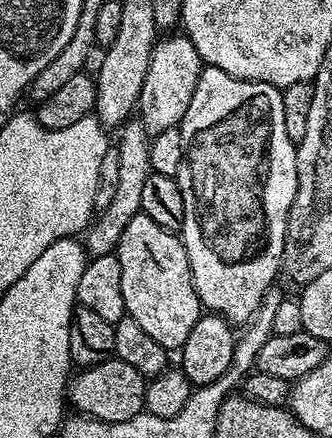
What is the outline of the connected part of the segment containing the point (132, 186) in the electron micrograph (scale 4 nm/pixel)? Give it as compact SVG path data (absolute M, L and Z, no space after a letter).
M138 118L129 119L118 129L117 135L119 135L117 147L120 152L117 192L113 202L105 206L86 229L85 247L91 256L110 256L118 249L121 230L125 230L125 226L129 226L129 221L141 211L141 189L145 187L145 178L149 178L152 173L149 162L152 137L145 130L143 121Z

